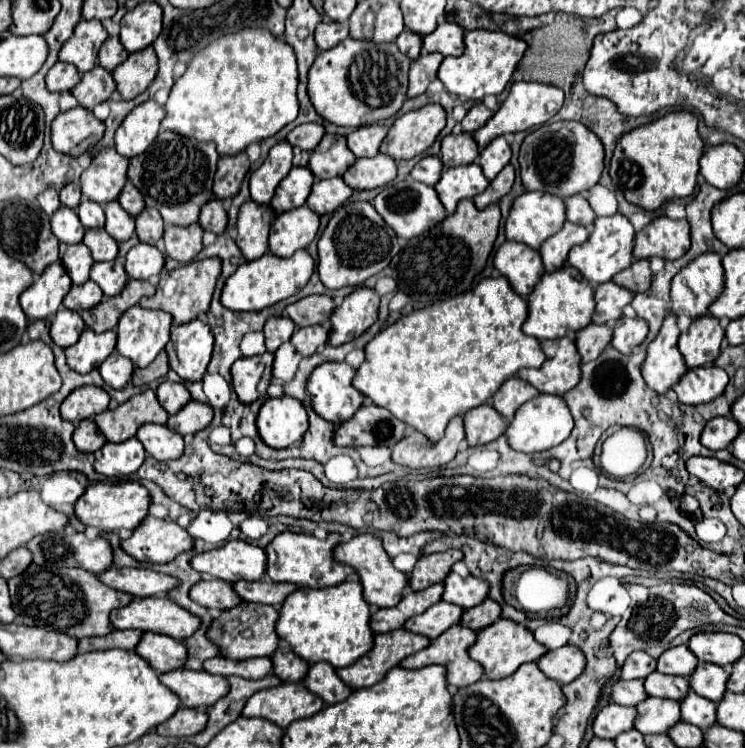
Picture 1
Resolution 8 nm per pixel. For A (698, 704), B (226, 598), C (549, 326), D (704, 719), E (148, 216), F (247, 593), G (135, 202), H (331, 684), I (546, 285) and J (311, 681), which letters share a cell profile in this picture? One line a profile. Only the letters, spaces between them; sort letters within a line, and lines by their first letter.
A D
B
C I
E
F
G
H J

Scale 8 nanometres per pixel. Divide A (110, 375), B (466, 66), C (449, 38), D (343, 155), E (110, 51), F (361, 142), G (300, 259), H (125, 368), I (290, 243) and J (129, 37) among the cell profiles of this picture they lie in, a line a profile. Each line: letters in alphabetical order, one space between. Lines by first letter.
A H
B
C
D
E
F
G
I
J

